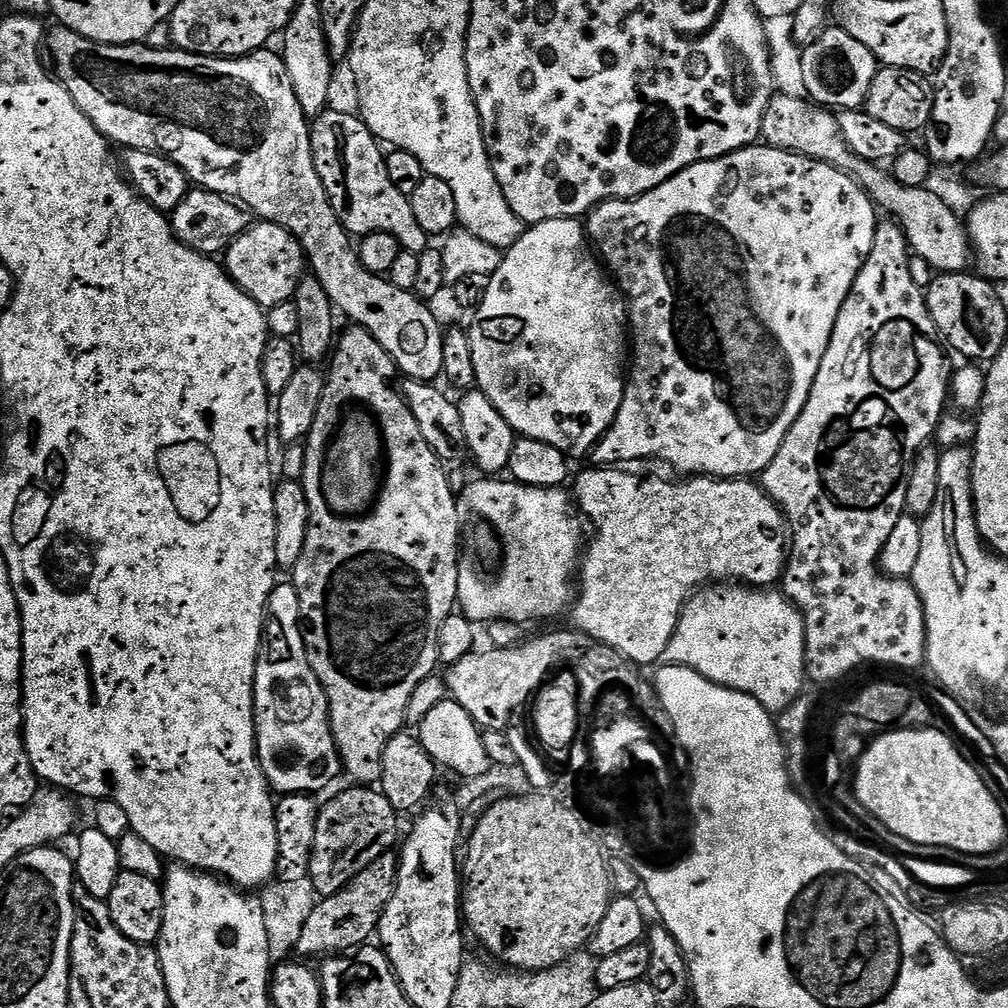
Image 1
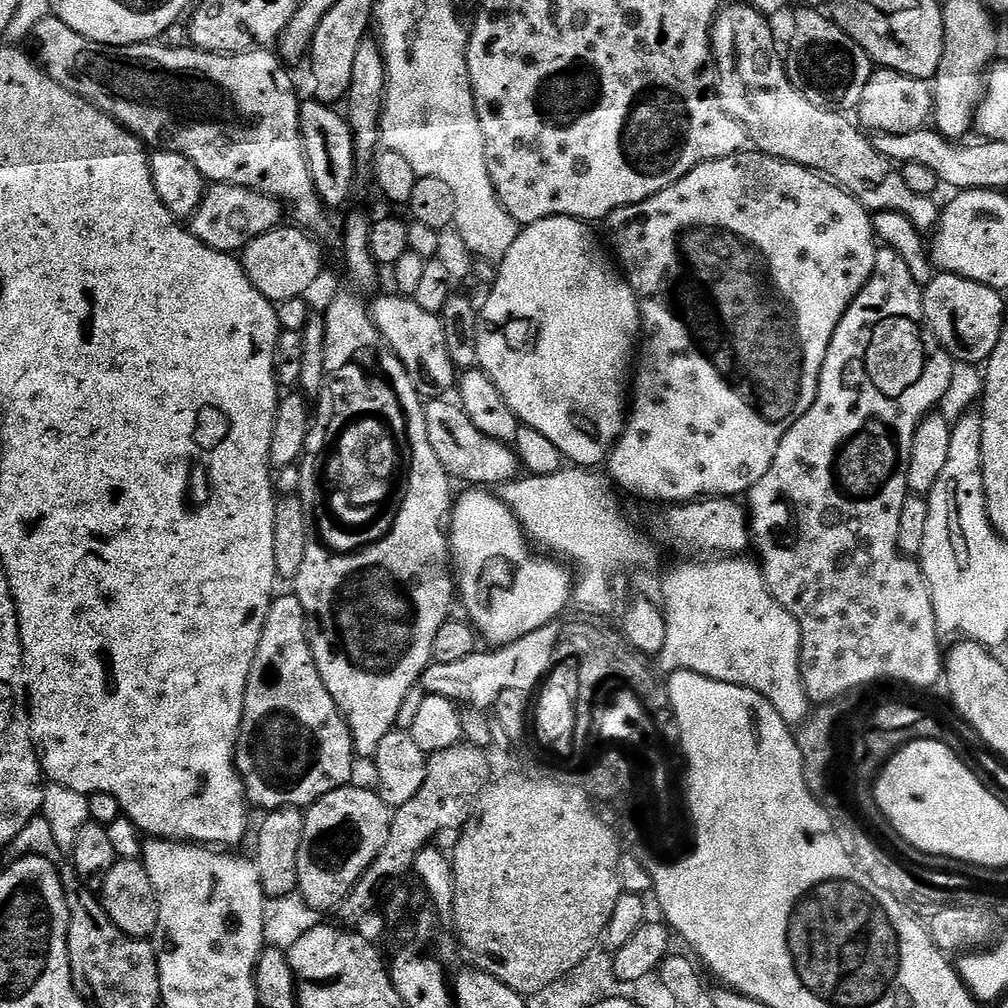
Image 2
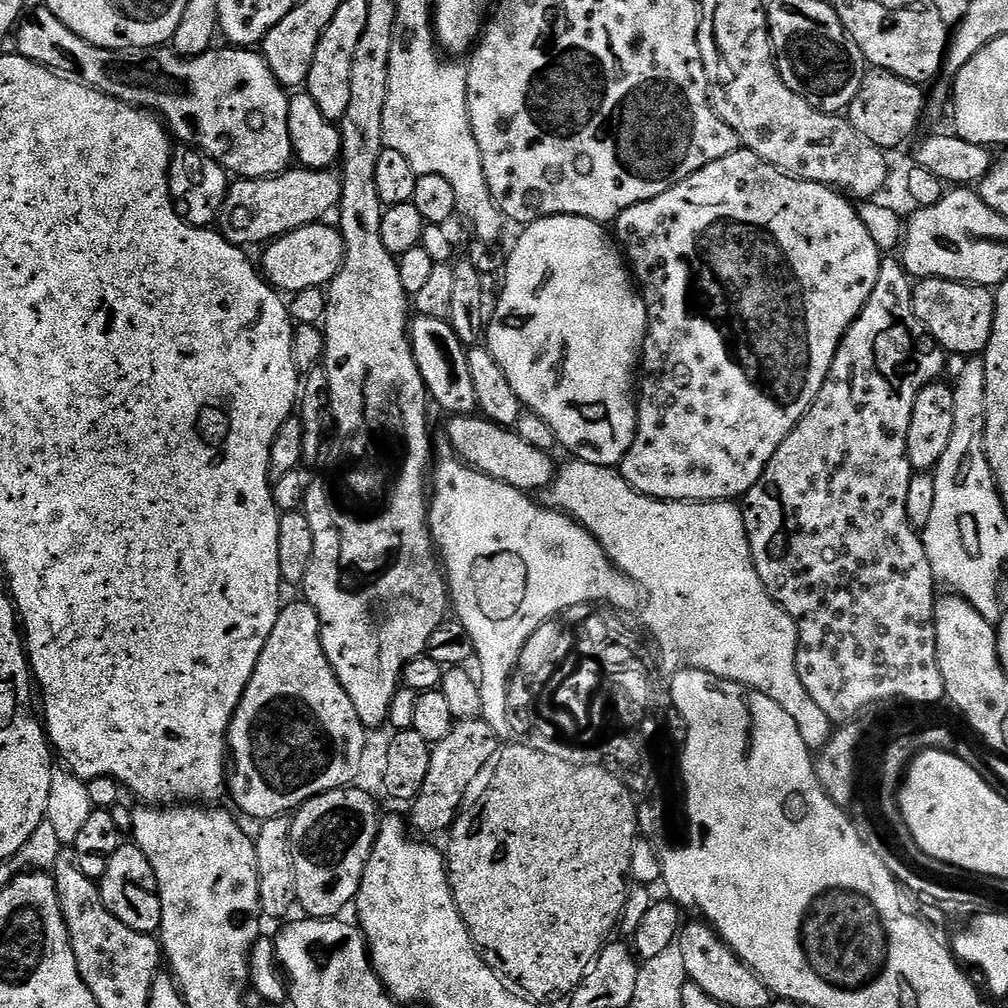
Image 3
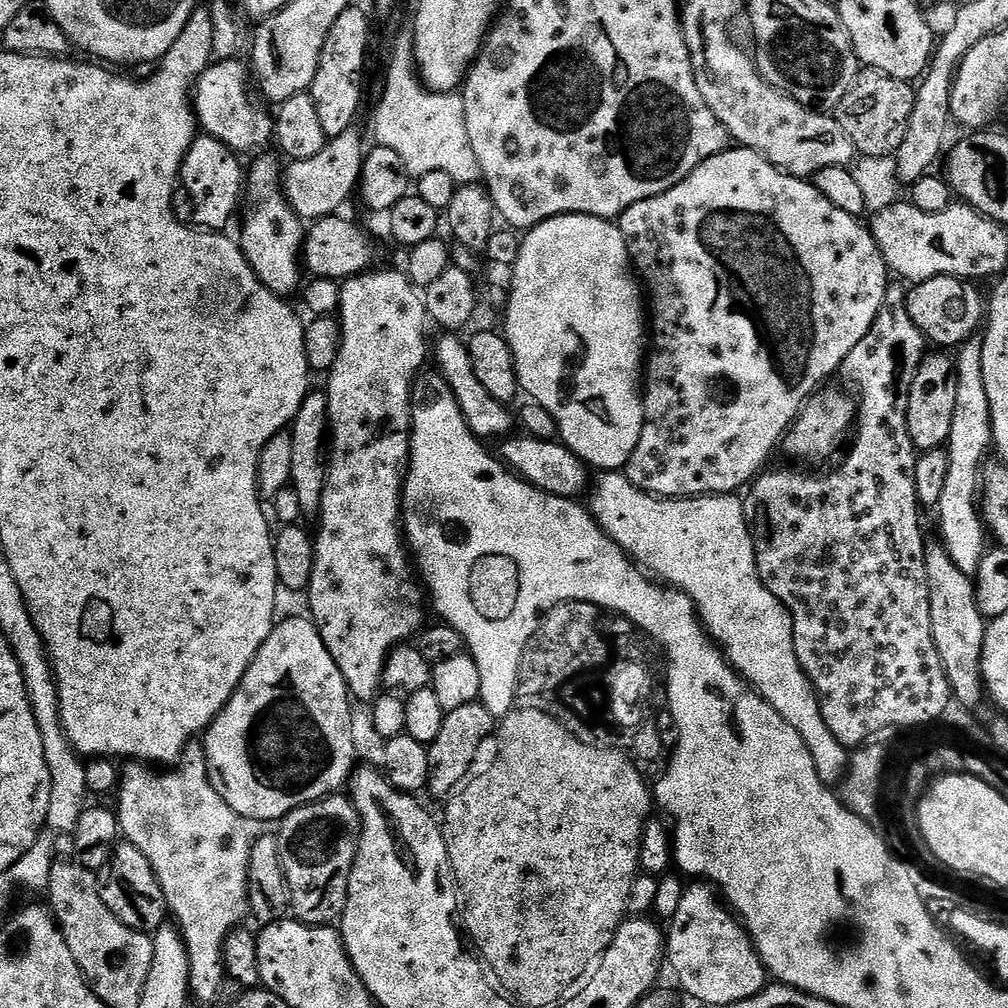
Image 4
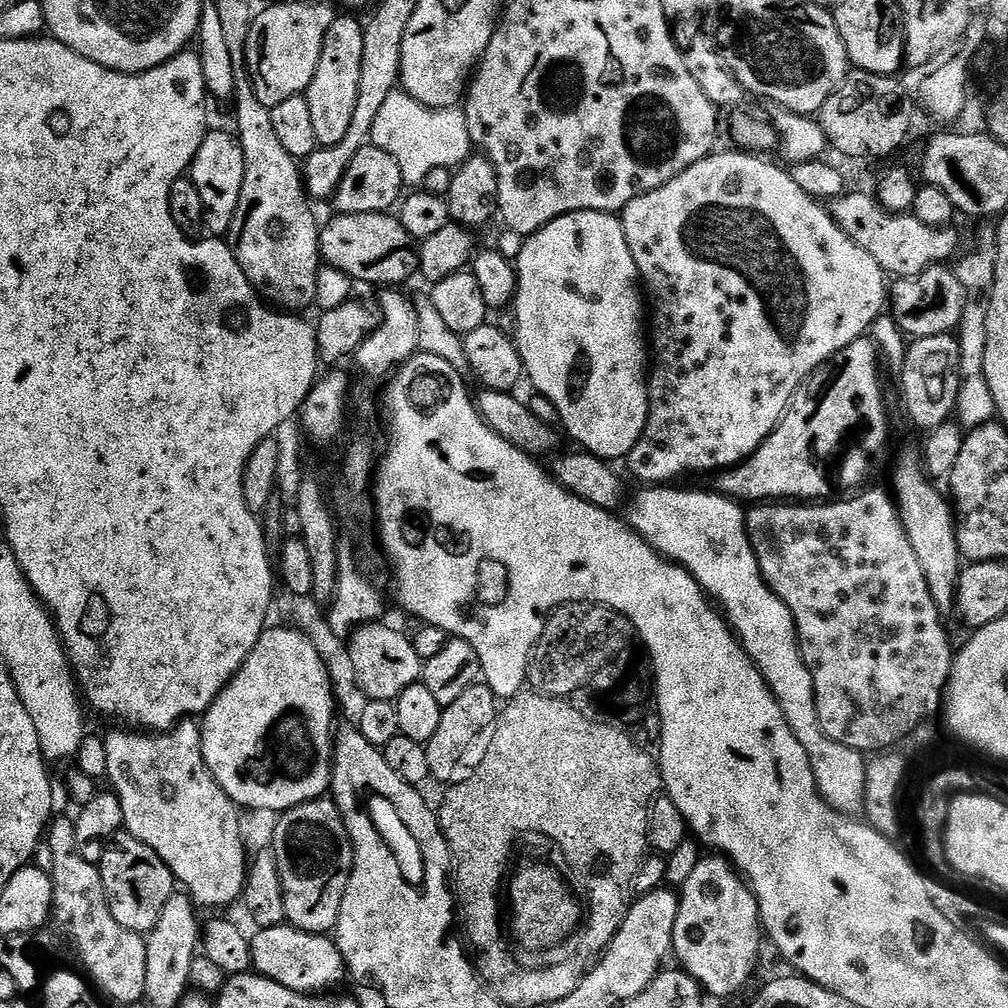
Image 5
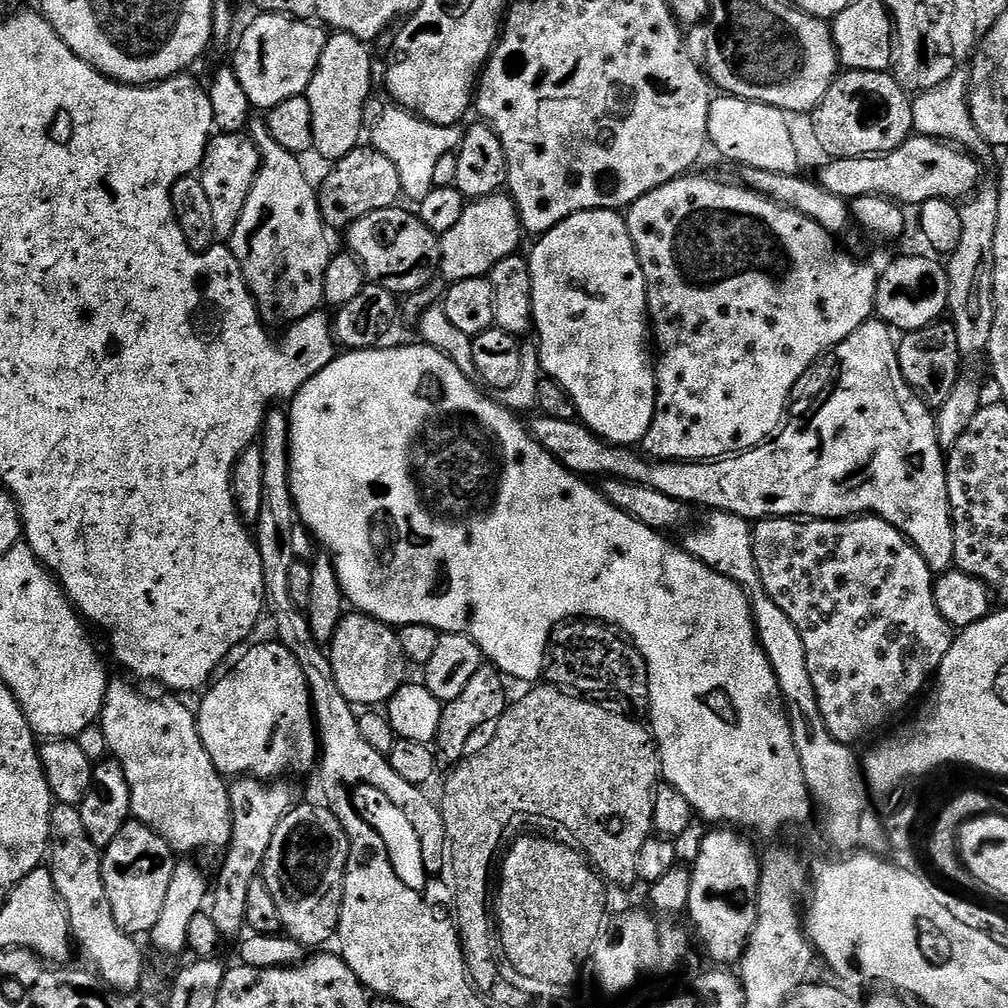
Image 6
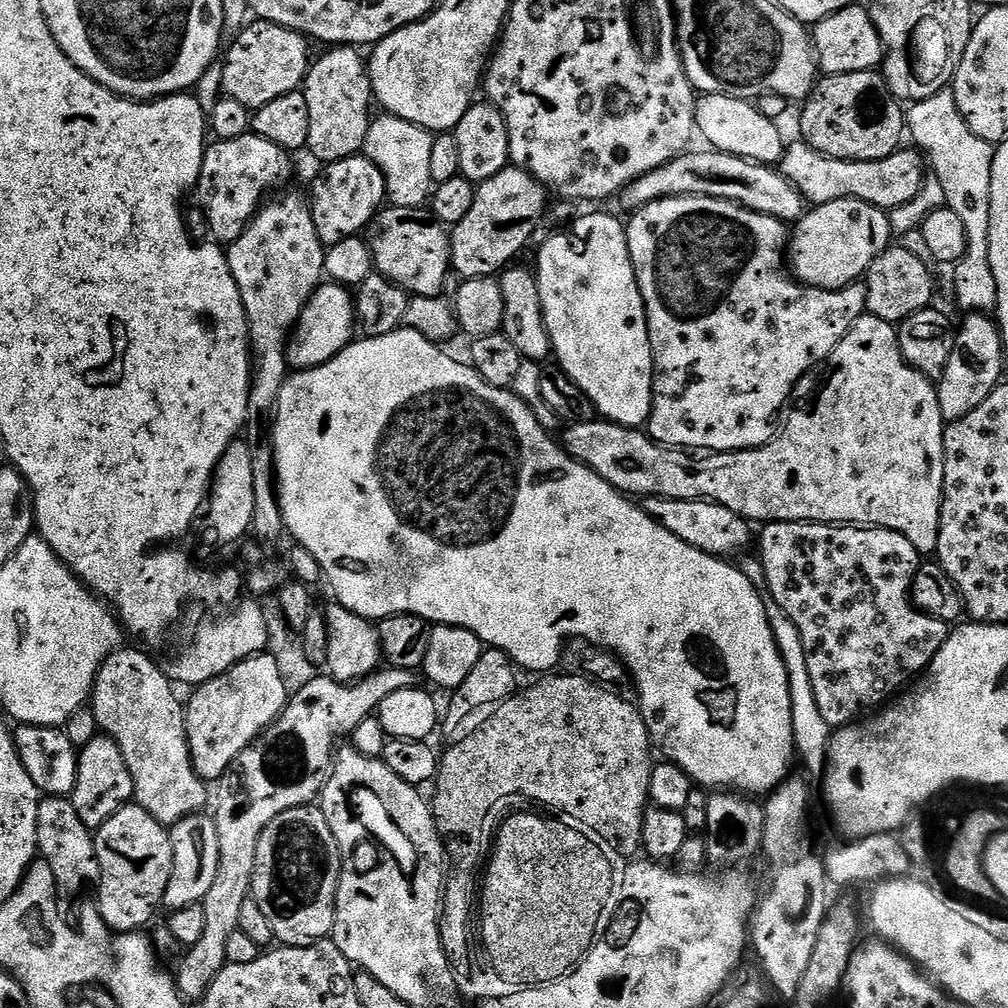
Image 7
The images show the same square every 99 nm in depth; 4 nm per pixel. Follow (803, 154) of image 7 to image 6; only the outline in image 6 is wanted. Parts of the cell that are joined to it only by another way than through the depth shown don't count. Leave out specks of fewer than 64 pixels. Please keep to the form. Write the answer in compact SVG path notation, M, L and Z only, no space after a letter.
M913 134L902 142L902 146L879 156L833 158L825 168L819 169L818 183L830 190L830 194L838 194L838 198L849 202L860 196L885 196L901 206L919 206L934 198L956 202L977 191L982 180L980 164L977 157L959 147Z

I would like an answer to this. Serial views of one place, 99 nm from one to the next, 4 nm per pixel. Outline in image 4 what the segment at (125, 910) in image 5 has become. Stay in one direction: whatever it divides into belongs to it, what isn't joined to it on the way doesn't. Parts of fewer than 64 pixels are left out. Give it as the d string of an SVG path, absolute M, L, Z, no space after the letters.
M120 842L115 845L116 857L112 860L112 869L108 872L108 881L102 884L106 906L126 926L139 932L155 934L166 923L169 915L168 903L164 900L164 891L146 854L133 844Z

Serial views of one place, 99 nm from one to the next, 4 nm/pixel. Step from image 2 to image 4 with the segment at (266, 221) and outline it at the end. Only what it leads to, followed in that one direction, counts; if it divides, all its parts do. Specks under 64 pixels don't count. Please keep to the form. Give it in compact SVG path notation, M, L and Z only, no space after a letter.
M353 126L346 130L346 134L331 137L324 148L314 154L314 158L293 160L283 169L284 197L305 222L337 215L343 209L340 207L357 191L365 155L366 147L359 127Z

